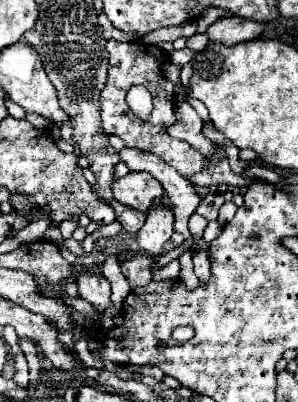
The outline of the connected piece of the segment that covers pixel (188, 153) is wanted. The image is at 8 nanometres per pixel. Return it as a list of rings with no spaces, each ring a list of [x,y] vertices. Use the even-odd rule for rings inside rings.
[[[108,41],[106,49],[110,53],[110,69],[108,69],[108,81],[106,87],[100,95],[102,103],[102,127],[108,135],[118,135],[126,147],[136,147],[140,151],[148,151],[164,159],[170,167],[174,167],[182,177],[190,177],[192,173],[198,173],[204,165],[204,157],[192,149],[188,143],[174,139],[166,133],[166,127],[174,123],[174,87],[180,79],[180,69],[172,65],[170,57],[160,51],[156,45],[146,45],[146,43],[118,43],[118,41]],[[132,85],[144,85],[154,99],[154,109],[150,117],[138,119],[132,109],[126,105],[126,91]]]

